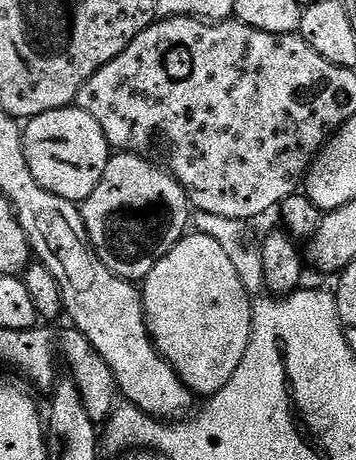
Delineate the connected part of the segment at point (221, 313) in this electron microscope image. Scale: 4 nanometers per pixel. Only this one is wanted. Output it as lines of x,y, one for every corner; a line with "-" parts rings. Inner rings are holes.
186,233
180,242
151,268
151,272
143,283
143,301
145,304
145,323
149,335
153,338
153,346
171,364
171,368
187,384
194,395
212,396
219,393
235,376
235,368
239,368
243,360
243,352
247,352
247,344
253,331
253,298
251,291
239,280
239,272
235,272
235,264
231,264
231,256
223,252
219,240
206,234

